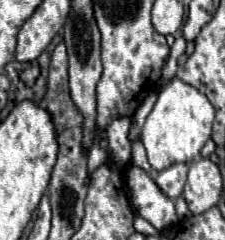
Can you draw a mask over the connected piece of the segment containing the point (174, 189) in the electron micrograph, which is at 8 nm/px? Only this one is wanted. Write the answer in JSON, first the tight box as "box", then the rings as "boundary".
{"box":[155,163,187,199],"boundary":[[[175,163],[175,165],[155,173],[155,183],[171,199],[177,199],[181,195],[185,181],[187,181],[187,165],[185,163]]]}

